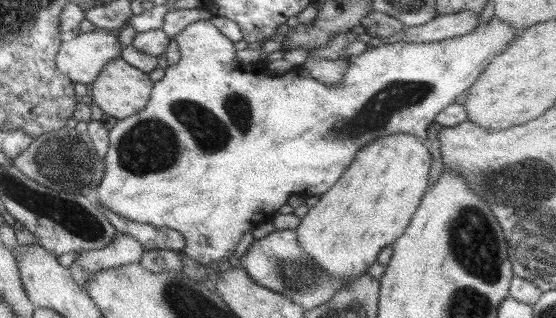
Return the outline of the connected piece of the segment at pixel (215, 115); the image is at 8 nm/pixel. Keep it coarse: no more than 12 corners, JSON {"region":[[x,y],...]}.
{"region":[[209,20],[108,130],[96,200],[225,266],[518,31],[369,46],[337,85]]}

